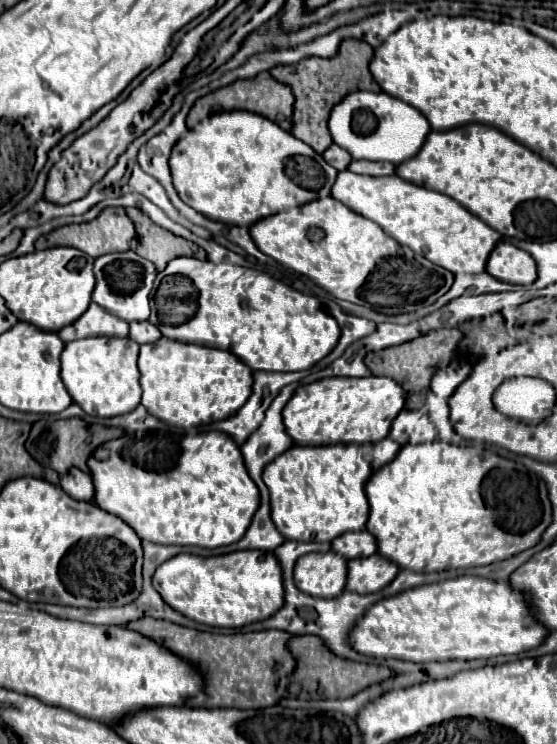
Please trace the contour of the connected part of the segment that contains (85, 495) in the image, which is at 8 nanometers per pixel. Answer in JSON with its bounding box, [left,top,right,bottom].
[61,468,93,500]

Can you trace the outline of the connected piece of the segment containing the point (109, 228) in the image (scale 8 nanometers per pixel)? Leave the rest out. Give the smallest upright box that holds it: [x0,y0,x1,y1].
[35,208,135,258]

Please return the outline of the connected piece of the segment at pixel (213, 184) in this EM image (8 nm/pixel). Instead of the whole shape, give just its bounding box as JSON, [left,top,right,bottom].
[169,110,337,226]

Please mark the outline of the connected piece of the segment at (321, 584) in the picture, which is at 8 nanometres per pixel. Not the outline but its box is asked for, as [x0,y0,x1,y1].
[293,552,345,598]

